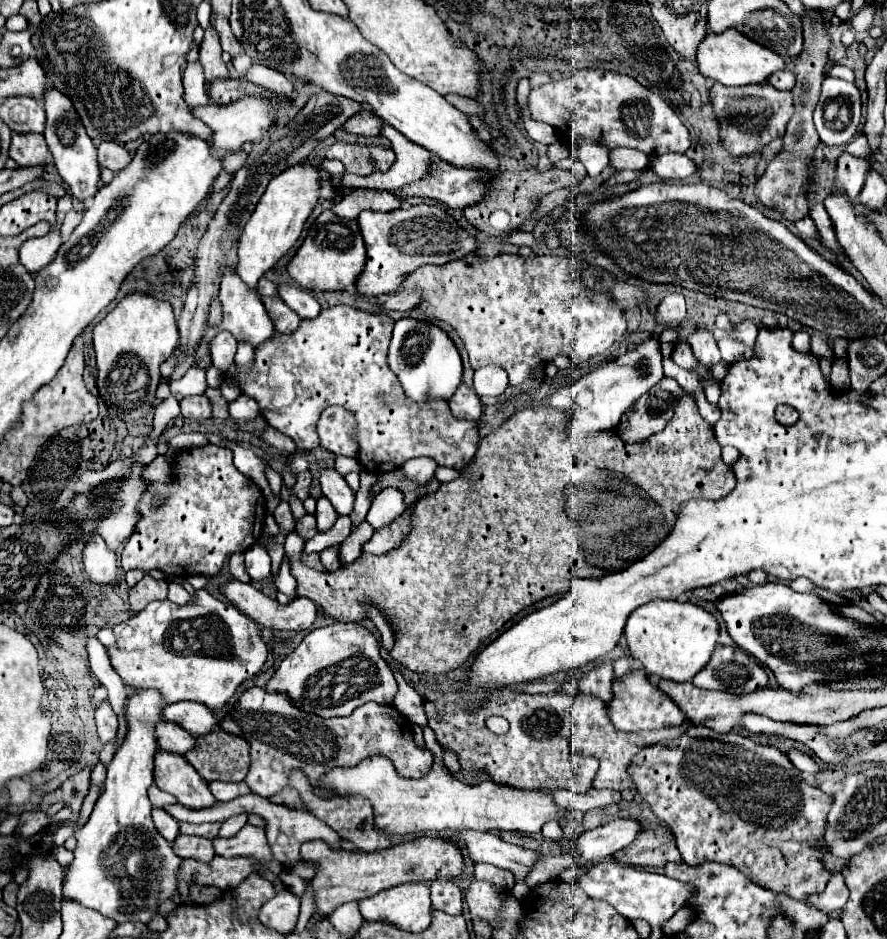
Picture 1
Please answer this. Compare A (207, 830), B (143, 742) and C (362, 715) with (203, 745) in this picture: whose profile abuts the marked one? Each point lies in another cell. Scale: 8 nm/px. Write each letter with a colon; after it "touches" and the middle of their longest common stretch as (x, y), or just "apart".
A: apart
B: apart
C: touches (248, 745)

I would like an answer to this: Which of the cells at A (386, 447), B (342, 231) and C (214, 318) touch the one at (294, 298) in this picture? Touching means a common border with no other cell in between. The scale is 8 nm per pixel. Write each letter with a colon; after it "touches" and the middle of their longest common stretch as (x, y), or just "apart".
A: touches (313, 317)
B: touches (301, 287)
C: apart

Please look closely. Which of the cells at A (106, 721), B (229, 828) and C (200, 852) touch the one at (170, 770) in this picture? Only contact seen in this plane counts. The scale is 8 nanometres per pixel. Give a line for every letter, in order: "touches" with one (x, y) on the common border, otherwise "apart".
A: apart
B: apart
C: apart

